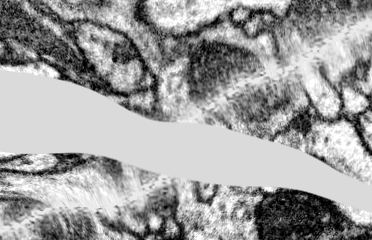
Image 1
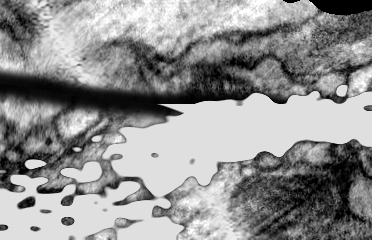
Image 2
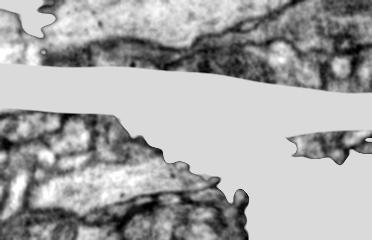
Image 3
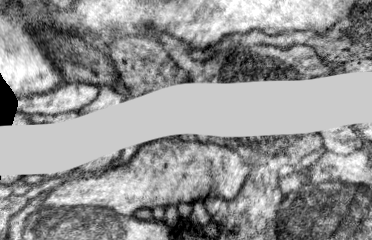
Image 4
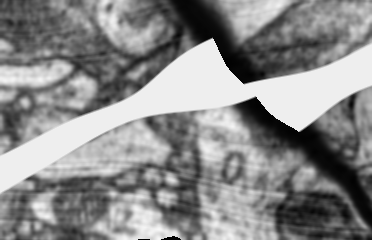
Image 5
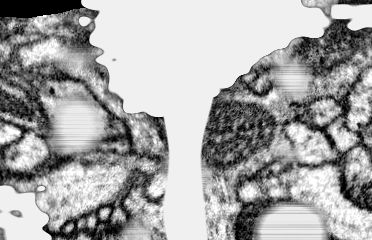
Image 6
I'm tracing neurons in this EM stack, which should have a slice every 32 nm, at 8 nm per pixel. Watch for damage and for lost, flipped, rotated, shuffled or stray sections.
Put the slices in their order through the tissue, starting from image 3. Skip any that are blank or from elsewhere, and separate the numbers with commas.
3, 2, 4, 6, 1, 5

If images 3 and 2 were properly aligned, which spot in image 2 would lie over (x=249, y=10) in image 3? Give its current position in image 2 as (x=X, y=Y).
(x=237, y=20)

